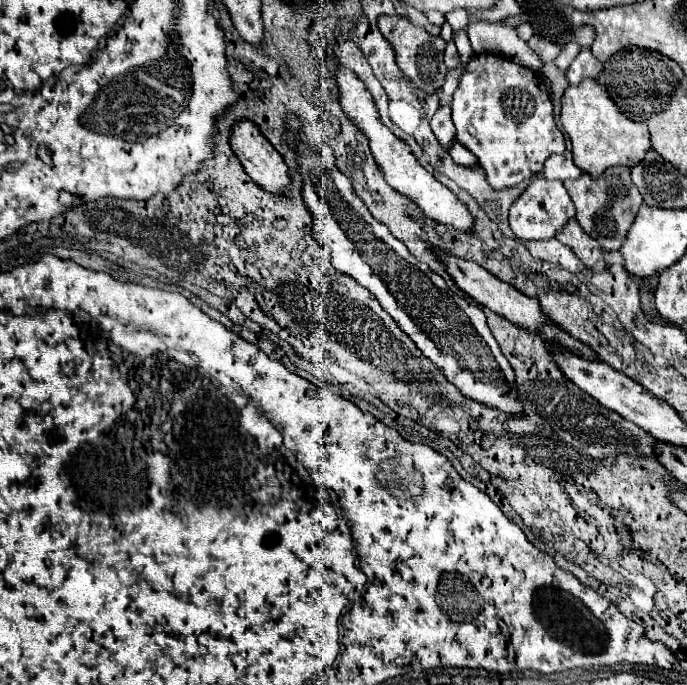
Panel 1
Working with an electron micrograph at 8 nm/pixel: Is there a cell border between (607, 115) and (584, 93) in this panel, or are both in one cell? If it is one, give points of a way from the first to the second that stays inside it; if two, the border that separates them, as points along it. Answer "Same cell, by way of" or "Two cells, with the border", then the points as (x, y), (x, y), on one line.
Same cell, by way of (604, 111)

